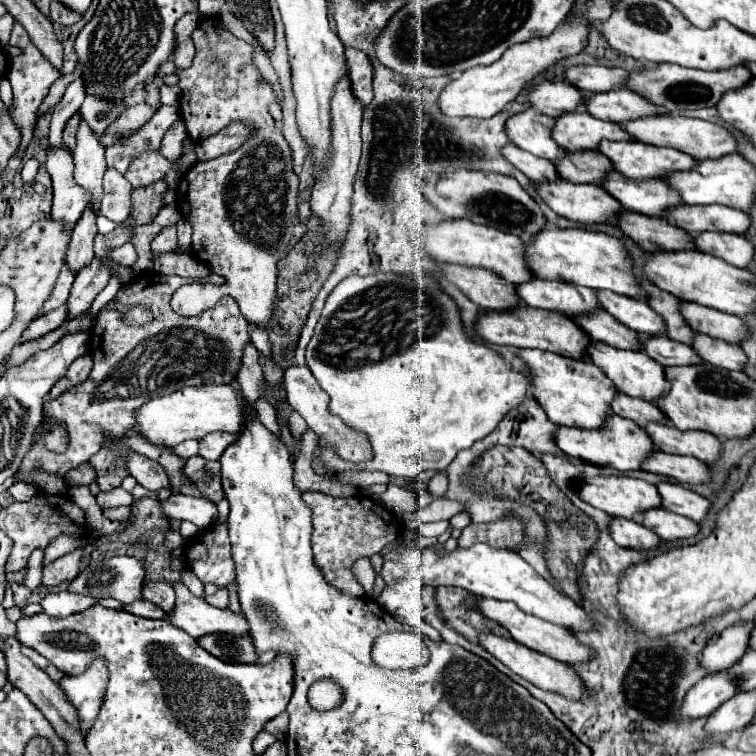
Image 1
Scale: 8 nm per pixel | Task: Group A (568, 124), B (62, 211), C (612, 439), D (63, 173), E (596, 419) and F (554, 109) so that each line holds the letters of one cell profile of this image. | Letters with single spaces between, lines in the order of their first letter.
A
B D
C
E
F

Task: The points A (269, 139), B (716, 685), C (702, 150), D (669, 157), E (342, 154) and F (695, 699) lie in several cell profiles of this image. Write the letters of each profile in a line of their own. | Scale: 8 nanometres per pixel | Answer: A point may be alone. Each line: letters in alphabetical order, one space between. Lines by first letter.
A
B F
C
D
E

